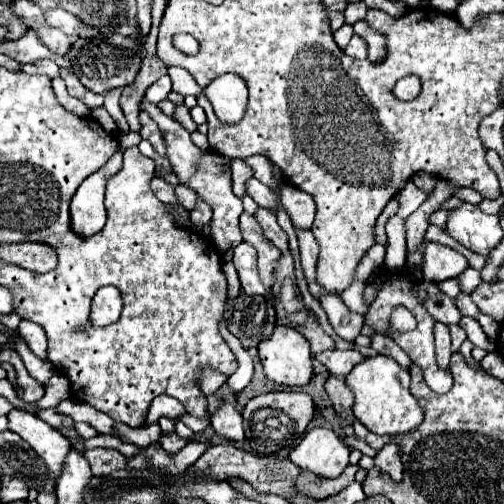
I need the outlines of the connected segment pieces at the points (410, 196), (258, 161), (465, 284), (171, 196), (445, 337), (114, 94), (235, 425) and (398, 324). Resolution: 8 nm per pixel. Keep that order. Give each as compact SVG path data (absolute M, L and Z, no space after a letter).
M409 180L409 182L405 184L405 188L403 188L403 192L399 192L397 200L401 202L397 214L399 214L401 218L407 218L407 216L411 216L411 214L427 200L427 194L425 194L423 190L415 188L415 184L411 184L411 180Z
M249 156L249 158L245 158L245 162L253 168L257 180L261 180L265 186L269 186L275 194L279 194L279 182L275 182L275 178L273 178L273 164L267 156Z
M469 268L467 272L463 272L463 276L459 276L457 280L459 280L461 290L463 290L465 294L471 294L471 292L483 282L483 280L481 280L481 274L479 274L477 270L473 270L473 268Z
M153 178L151 182L151 190L155 192L155 196L163 202L163 204L171 204L171 206L181 206L179 198L175 196L175 188L171 184L167 184L163 178Z
M441 322L435 324L435 348L437 348L437 364L441 370L449 370L449 358L451 358L451 336L449 328Z
M115 88L115 90L109 90L105 92L105 110L109 112L109 116L115 120L117 128L127 134L129 132L129 126L125 122L125 116L123 116L123 110L121 110L121 104L119 104L119 98L121 98L121 88Z
M223 386L219 392L225 394L225 402L217 410L217 414L211 418L211 426L219 436L233 440L233 442L243 442L245 440L243 420L241 420L241 412L235 406L237 404L235 396L227 390L227 386Z
M397 308L393 312L393 318L391 318L391 326L395 328L395 332L407 332L411 328L415 328L415 316L411 312L407 312L407 308Z

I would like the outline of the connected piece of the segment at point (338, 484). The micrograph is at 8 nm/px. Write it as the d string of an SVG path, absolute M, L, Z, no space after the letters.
M349 464L343 470L343 474L339 478L333 478L333 480L303 472L295 480L295 492L301 494L301 496L307 496L307 498L313 498L313 500L325 500L329 496L339 494L343 488L347 488L355 480L355 472L357 470L359 470L359 466L351 466Z

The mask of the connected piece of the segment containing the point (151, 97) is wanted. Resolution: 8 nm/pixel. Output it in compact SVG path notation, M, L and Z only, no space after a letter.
M165 74L161 76L155 84L151 84L151 88L147 88L147 94L145 94L145 100L151 102L151 104L159 104L167 98L167 94L171 92L171 78Z

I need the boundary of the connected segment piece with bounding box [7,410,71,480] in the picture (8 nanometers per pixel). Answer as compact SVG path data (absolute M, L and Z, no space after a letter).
M11 410L7 418L9 418L9 430L19 434L43 458L49 472L53 472L53 478L59 480L65 458L71 452L69 440L63 434L55 432L43 420L35 418L31 412Z

